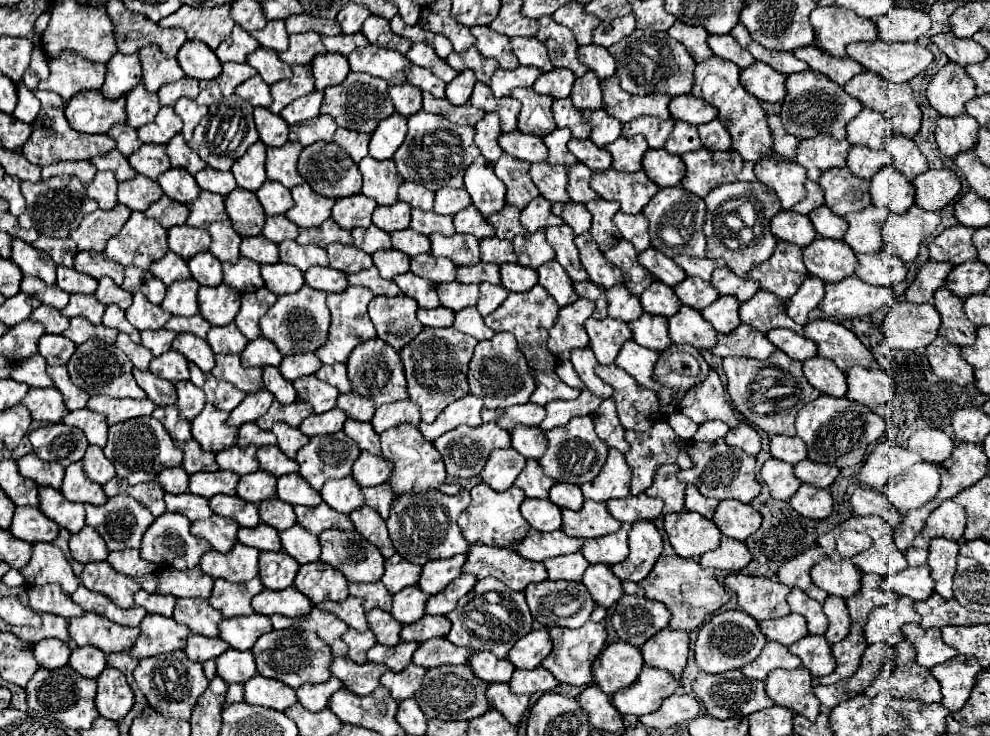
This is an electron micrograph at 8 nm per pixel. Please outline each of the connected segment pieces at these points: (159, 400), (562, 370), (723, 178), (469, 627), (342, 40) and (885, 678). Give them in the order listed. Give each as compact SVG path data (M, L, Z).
M134 368L134 378L136 378L136 384L146 392L146 396L156 404L156 406L170 406L176 402L176 390L174 390L174 384L164 380L164 378L158 378L150 372L142 372L138 368Z
M570 360L558 362L558 366L556 366L554 372L556 372L556 376L558 376L564 384L568 384L568 386L572 386L572 388L578 388L578 390L584 390L584 384L582 384L582 380L578 378L578 374L576 374L576 370L574 370L574 366L572 366Z
M702 148L684 154L682 160L686 164L682 186L700 198L706 198L714 186L726 184L728 180L758 180L754 174L754 162L744 162L736 150L712 152Z
M498 578L478 580L476 586L460 598L458 606L446 614L452 622L452 630L446 636L456 646L466 646L472 652L488 650L496 654L496 658L506 658L508 650L532 630L532 616L524 600L524 592L510 590Z
M362 32L350 34L350 36L346 36L346 34L322 36L322 42L324 42L324 46L326 46L328 52L338 52L338 54L344 54L344 56L348 56L348 54L352 54L354 50L364 48L364 46L370 44Z
M900 642L896 646L896 658L892 658L892 662L886 662L886 666L880 668L880 674L876 674L872 686L868 686L864 694L868 698L874 698L876 694L892 688L902 698L914 698L926 704L940 702L942 694L938 680L928 670L916 666L912 656L912 646L908 642Z

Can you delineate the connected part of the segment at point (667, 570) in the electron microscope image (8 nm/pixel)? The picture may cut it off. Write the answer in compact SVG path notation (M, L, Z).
M676 554L660 556L652 572L642 582L638 582L638 586L644 588L646 598L666 604L666 608L672 614L668 624L668 628L672 630L686 630L686 632L694 630L730 600L730 594L726 592L726 588L720 586L720 582L716 580L714 570L702 568L696 558L680 558Z

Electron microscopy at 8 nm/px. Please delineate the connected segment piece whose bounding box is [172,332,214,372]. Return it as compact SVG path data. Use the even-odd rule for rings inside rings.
M186 332L178 334L172 342L172 350L184 354L188 362L194 362L204 372L210 372L214 366L214 354L208 348L208 342L200 340L194 334L186 334Z

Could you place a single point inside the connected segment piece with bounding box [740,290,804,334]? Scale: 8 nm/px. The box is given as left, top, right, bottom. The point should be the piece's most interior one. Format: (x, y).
(763, 311)

